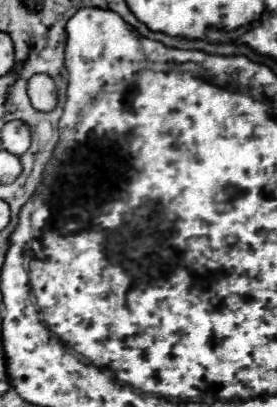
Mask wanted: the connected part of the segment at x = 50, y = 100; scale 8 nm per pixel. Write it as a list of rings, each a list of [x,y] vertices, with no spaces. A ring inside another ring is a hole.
[[[33,75],[29,79],[29,99],[37,111],[53,111],[57,105],[57,87],[49,75]]]

